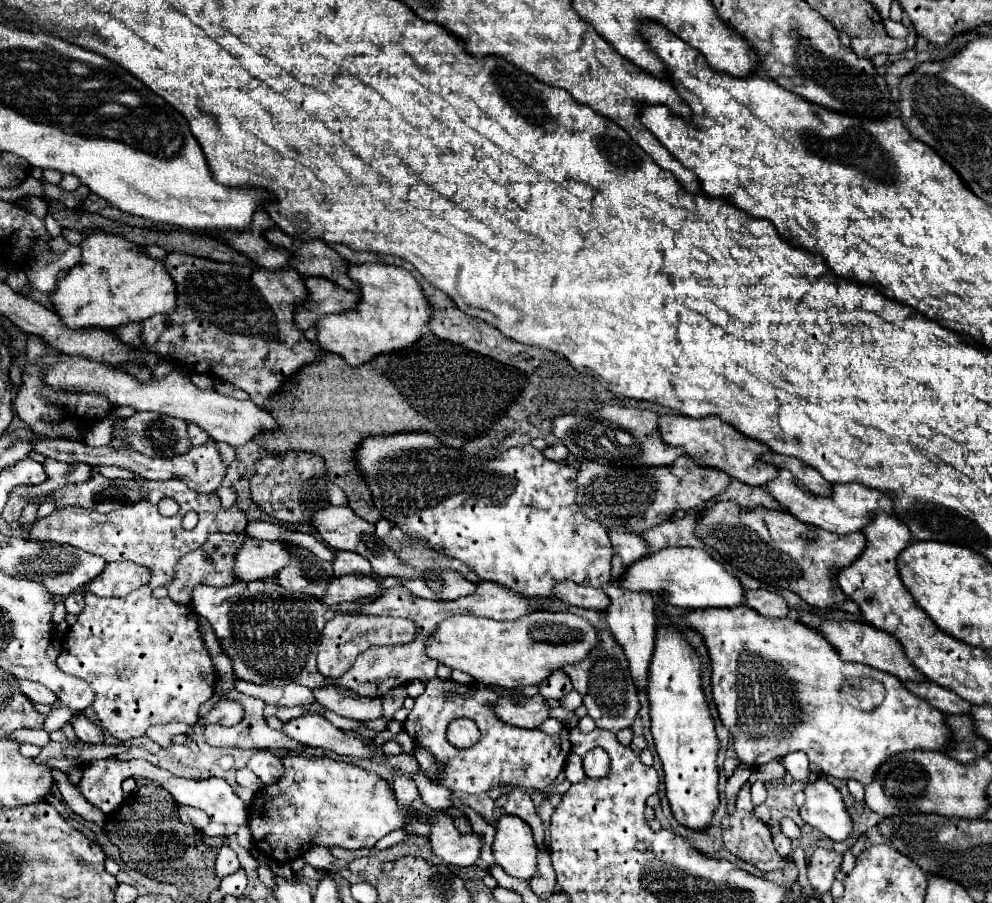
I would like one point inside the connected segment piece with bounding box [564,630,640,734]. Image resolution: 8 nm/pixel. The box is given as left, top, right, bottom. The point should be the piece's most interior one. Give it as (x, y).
(603, 678)

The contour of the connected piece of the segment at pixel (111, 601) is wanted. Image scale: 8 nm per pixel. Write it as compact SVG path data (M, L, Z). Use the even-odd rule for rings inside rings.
M148 586L124 598L100 598L94 594L84 594L84 598L86 606L70 628L56 664L62 672L82 678L92 686L96 692L92 708L102 728L110 736L126 742L144 736L152 724L196 724L200 706L214 696L216 688L216 668L200 636L200 616L190 606L178 606L168 596L162 600L152 598Z

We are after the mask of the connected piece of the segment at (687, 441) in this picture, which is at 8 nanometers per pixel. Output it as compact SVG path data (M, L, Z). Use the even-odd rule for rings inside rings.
M660 414L658 416L658 432L660 438L670 446L684 448L684 456L692 458L700 466L724 470L730 478L746 482L750 486L764 486L778 474L778 468L760 460L768 448L752 438L744 438L736 428L728 426L720 418L684 418L680 414Z

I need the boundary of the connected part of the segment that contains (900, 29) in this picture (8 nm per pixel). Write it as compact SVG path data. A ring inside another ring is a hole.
M886 20L886 22L884 22L884 28L886 28L888 36L892 36L892 38L906 38L906 36L908 36L908 28L906 28L902 22Z

